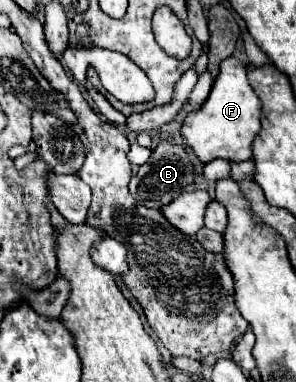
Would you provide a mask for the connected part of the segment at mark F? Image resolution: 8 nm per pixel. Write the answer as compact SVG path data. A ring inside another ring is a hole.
M229 56L219 66L219 76L213 82L209 98L203 102L201 108L187 114L181 126L181 136L195 152L197 160L203 164L217 158L223 158L227 162L243 162L251 158L251 142L261 128L259 116L261 102L249 86L247 70L237 58Z

